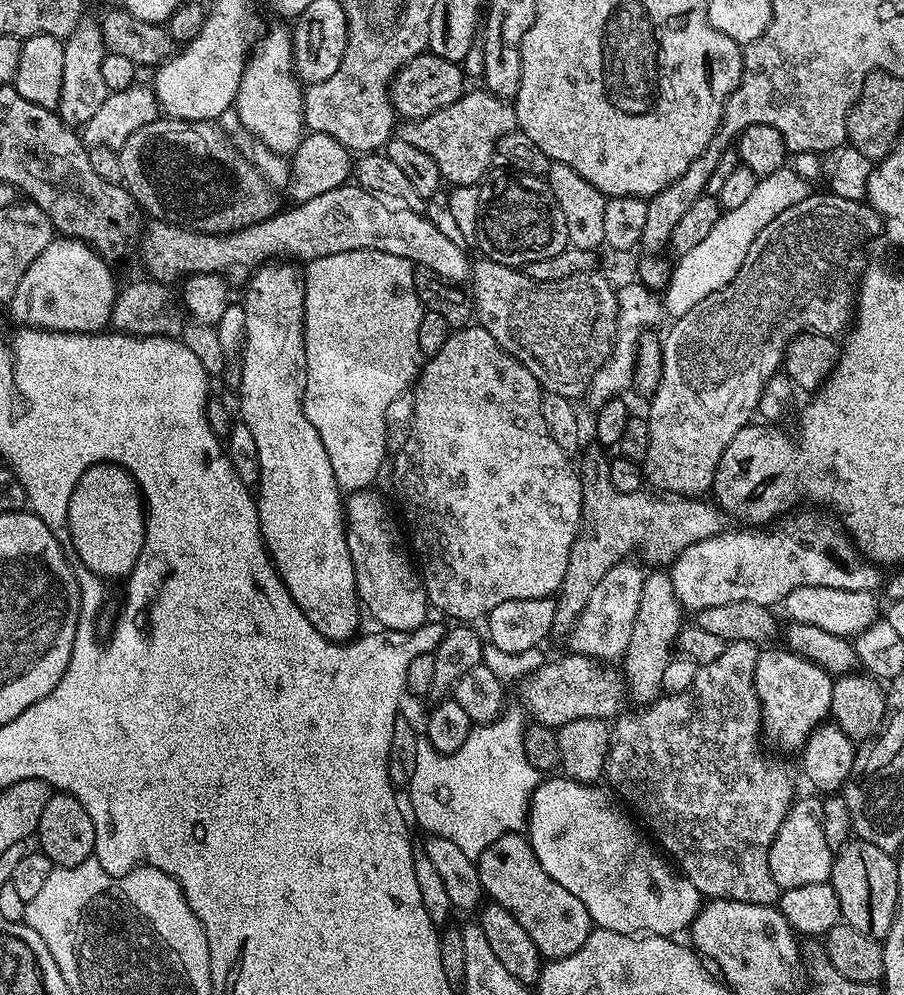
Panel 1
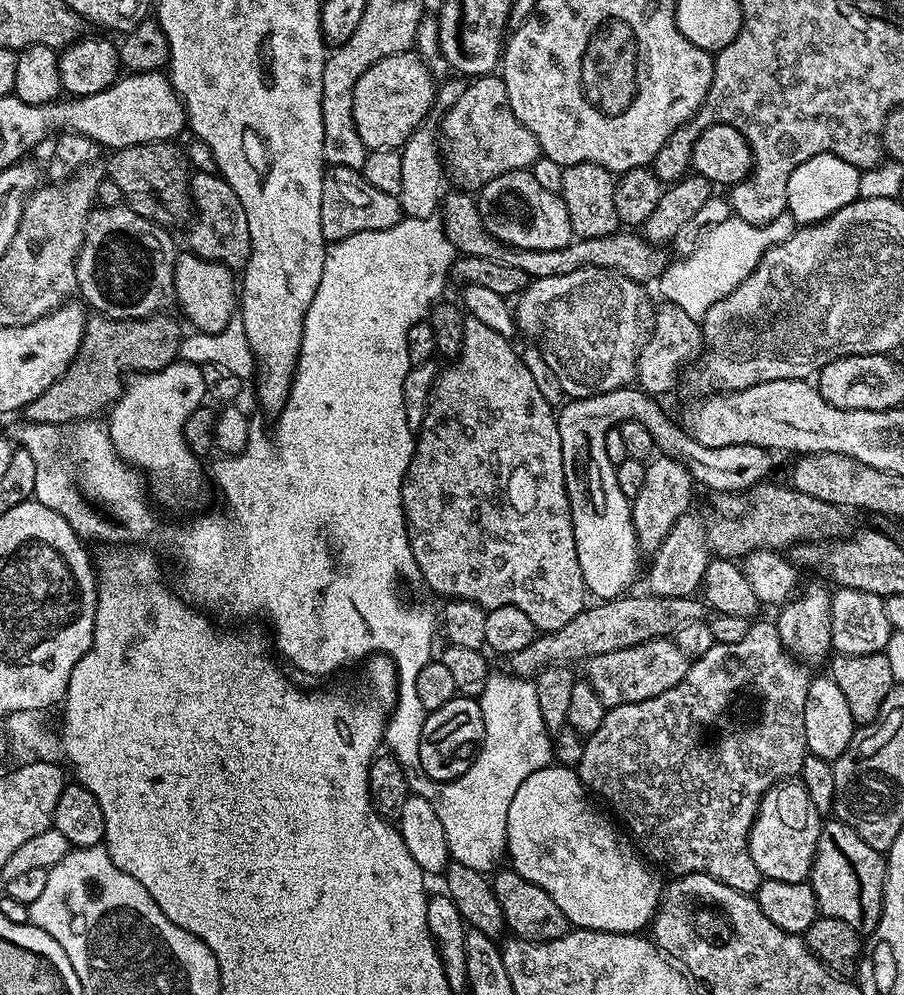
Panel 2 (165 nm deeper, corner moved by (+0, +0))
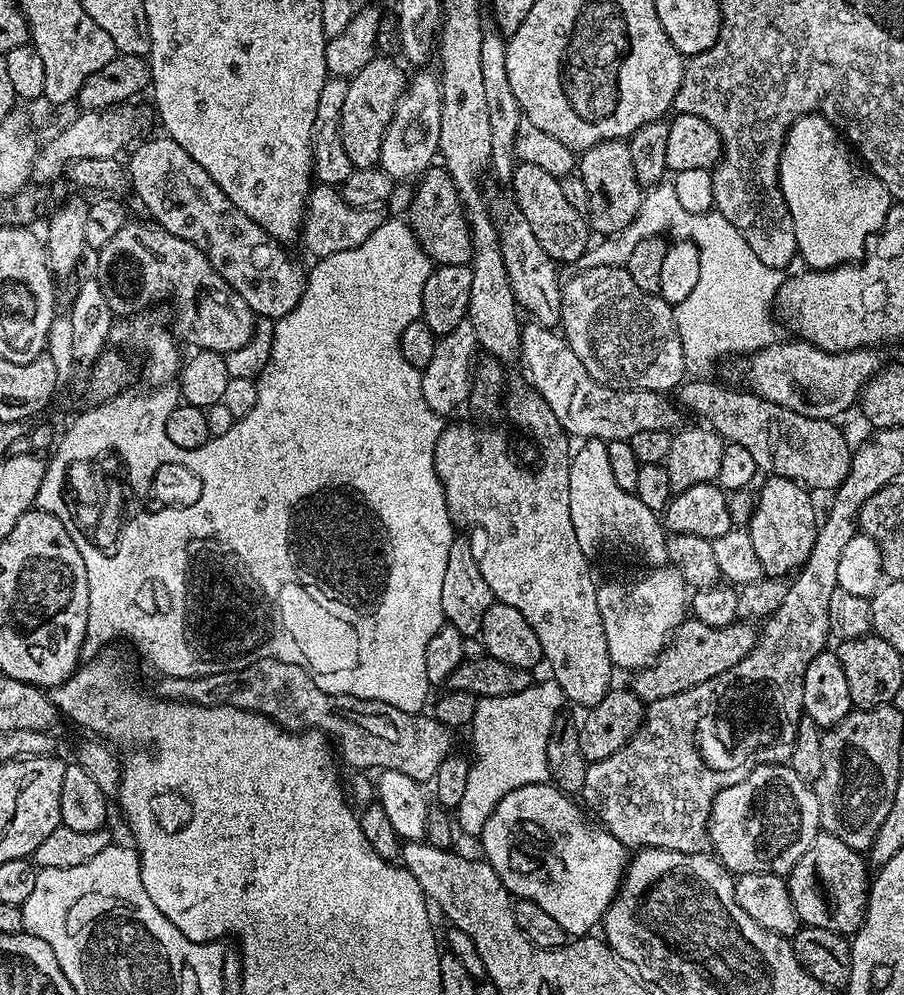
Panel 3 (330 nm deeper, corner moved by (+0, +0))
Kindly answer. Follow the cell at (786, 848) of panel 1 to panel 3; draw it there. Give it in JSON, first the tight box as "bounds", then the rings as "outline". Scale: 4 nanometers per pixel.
{"bounds":[708,764,821,874],"outline":[[[763,764],[750,770],[742,782],[726,786],[714,798],[708,819],[711,851],[732,874],[787,874],[821,830],[815,791],[787,764]]]}

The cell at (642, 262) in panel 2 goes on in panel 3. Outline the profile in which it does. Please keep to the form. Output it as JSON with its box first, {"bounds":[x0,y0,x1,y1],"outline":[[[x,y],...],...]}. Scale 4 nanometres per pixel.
{"bounds":[406,167,472,266],"outline":[[[444,167],[427,168],[423,176],[419,177],[406,213],[406,222],[411,226],[422,250],[428,255],[433,265],[458,266],[471,261],[472,229],[468,227],[464,203],[460,201],[458,190]]]}

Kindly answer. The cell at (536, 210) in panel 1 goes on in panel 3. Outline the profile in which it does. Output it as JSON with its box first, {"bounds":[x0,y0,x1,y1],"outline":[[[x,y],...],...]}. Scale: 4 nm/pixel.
{"bounds":[510,162,590,265],"outline":[[[520,162],[512,171],[510,187],[512,187],[511,195],[514,197],[515,207],[522,212],[526,222],[530,222],[530,230],[534,230],[534,238],[542,242],[542,250],[546,250],[546,254],[550,254],[550,258],[561,265],[575,265],[582,253],[587,252],[590,247],[590,239],[588,240],[590,229],[582,213],[574,210],[574,206],[570,206],[570,201],[562,194],[558,177],[554,174],[546,174],[542,166]]]}

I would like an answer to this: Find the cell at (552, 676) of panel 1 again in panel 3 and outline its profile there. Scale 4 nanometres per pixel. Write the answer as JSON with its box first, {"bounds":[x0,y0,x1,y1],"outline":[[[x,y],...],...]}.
{"bounds":[635,618,757,702],"outline":[[[685,618],[676,627],[675,632],[672,633],[668,643],[664,645],[659,655],[651,661],[650,666],[645,666],[635,673],[635,694],[640,700],[651,702],[661,700],[662,698],[670,698],[682,690],[690,690],[694,686],[698,686],[698,682],[706,682],[718,674],[730,670],[730,666],[736,666],[742,658],[746,658],[746,654],[750,654],[750,650],[756,645],[757,639],[757,629],[748,622],[737,622],[730,626],[715,628],[714,626],[706,626],[706,622],[702,622],[701,620]]]}

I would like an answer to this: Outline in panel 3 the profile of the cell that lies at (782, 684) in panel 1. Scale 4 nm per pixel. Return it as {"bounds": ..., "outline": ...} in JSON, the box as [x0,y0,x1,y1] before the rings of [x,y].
{"bounds":[746,475,818,578],"outline":[[[769,475],[756,496],[752,517],[746,521],[750,542],[754,542],[754,554],[762,566],[764,576],[788,578],[810,558],[818,527],[818,512],[812,505],[809,489],[793,480]]]}

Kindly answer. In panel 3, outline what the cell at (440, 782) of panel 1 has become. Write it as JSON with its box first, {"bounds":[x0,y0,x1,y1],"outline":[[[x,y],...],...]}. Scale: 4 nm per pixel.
{"bounds":[454,680,566,833],"outline":[[[545,680],[545,684],[534,682],[518,694],[477,699],[474,721],[476,761],[471,761],[468,770],[466,794],[454,809],[454,820],[461,833],[483,832],[494,806],[498,806],[506,794],[522,786],[543,784],[548,780],[546,738],[550,738],[552,724],[561,715],[563,708],[560,707],[565,707],[566,701],[555,680]]]}

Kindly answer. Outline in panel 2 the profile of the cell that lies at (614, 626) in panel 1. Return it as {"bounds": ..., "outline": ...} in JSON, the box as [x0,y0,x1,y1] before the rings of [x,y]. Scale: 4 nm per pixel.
{"bounds":[631,456,694,554],"outline":[[[659,456],[647,461],[646,482],[642,482],[642,490],[638,490],[638,494],[631,501],[637,542],[644,554],[656,553],[678,518],[693,507],[694,479],[689,465],[672,456]]]}

